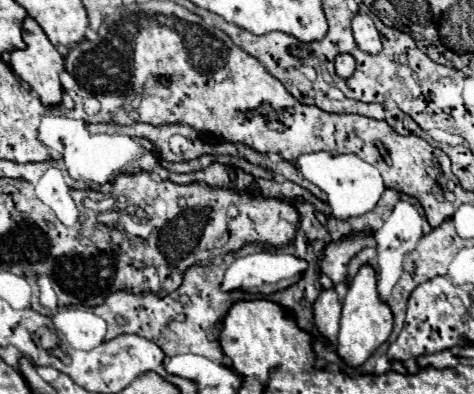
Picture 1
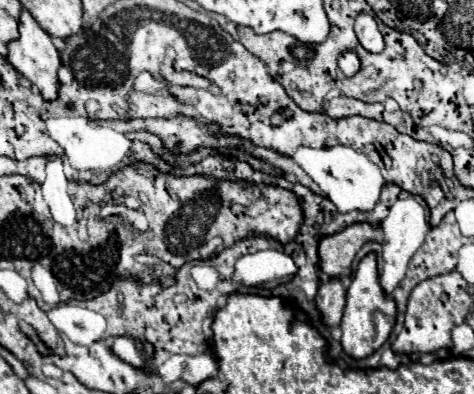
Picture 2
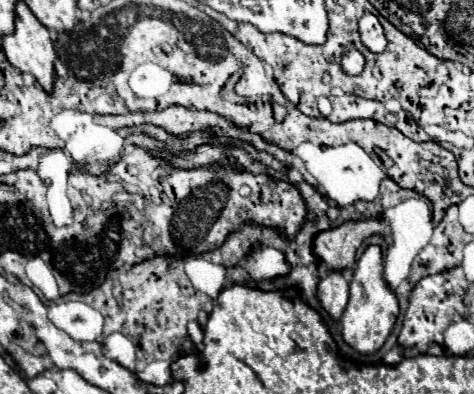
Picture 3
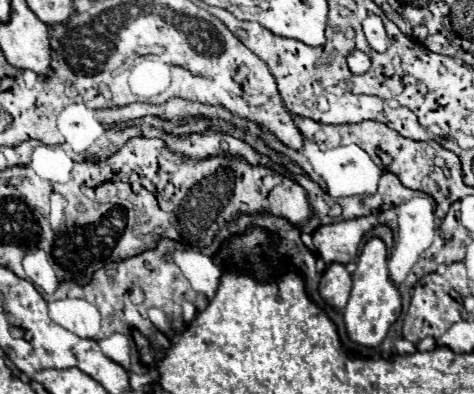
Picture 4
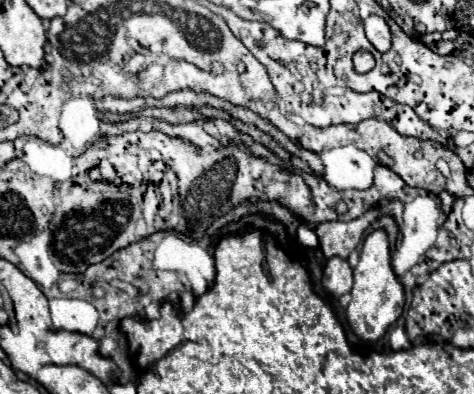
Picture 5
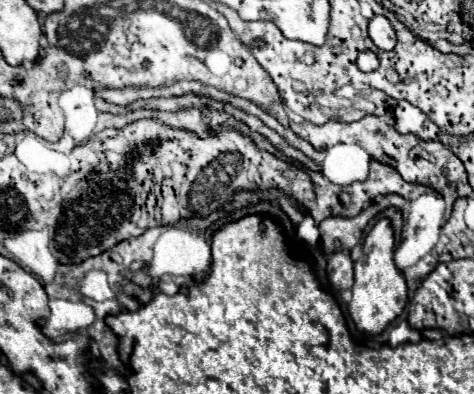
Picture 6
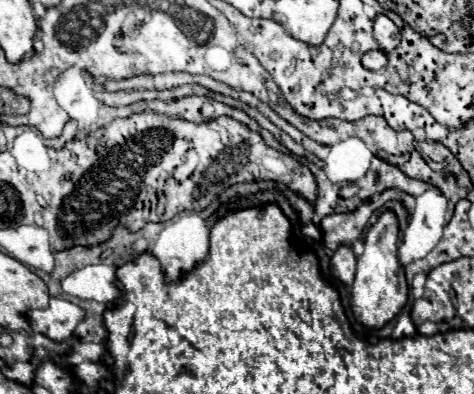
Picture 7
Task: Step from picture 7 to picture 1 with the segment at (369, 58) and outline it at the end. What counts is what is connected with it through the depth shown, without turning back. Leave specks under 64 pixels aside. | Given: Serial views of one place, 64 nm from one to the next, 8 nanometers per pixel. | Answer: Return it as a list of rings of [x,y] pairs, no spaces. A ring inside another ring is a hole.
[[[340,54],[340,56],[336,56],[336,60],[334,60],[334,68],[336,68],[336,74],[338,74],[340,78],[348,78],[348,76],[352,76],[352,72],[356,70],[356,62],[354,62],[352,56],[348,56],[348,54]]]

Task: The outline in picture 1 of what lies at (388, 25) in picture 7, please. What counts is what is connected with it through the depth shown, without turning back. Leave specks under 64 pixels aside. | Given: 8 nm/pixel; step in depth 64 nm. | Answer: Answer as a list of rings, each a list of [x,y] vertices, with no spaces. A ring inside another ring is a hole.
[[[356,14],[352,18],[352,34],[354,34],[354,40],[356,40],[360,50],[364,50],[368,54],[380,52],[380,48],[382,48],[380,34],[378,34],[378,30],[376,30],[376,26],[374,26],[370,16]]]

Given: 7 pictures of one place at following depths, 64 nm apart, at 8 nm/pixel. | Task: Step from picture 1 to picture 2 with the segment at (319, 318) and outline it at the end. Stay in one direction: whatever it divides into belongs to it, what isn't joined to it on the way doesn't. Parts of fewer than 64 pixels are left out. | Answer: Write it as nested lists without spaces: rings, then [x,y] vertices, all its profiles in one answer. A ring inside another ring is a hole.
[[[332,278],[330,282],[320,286],[316,294],[316,306],[322,314],[322,322],[328,328],[336,328],[340,324],[344,304],[346,304],[346,290],[342,288],[340,280]]]

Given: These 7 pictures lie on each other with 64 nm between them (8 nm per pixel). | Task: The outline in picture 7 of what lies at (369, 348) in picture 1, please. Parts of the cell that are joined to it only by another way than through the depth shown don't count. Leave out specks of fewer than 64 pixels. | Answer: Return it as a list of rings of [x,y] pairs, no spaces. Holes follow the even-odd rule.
[[[384,212],[364,238],[364,254],[356,264],[356,280],[352,284],[354,318],[368,328],[382,328],[408,302],[408,282],[398,262],[398,220],[394,212]]]

